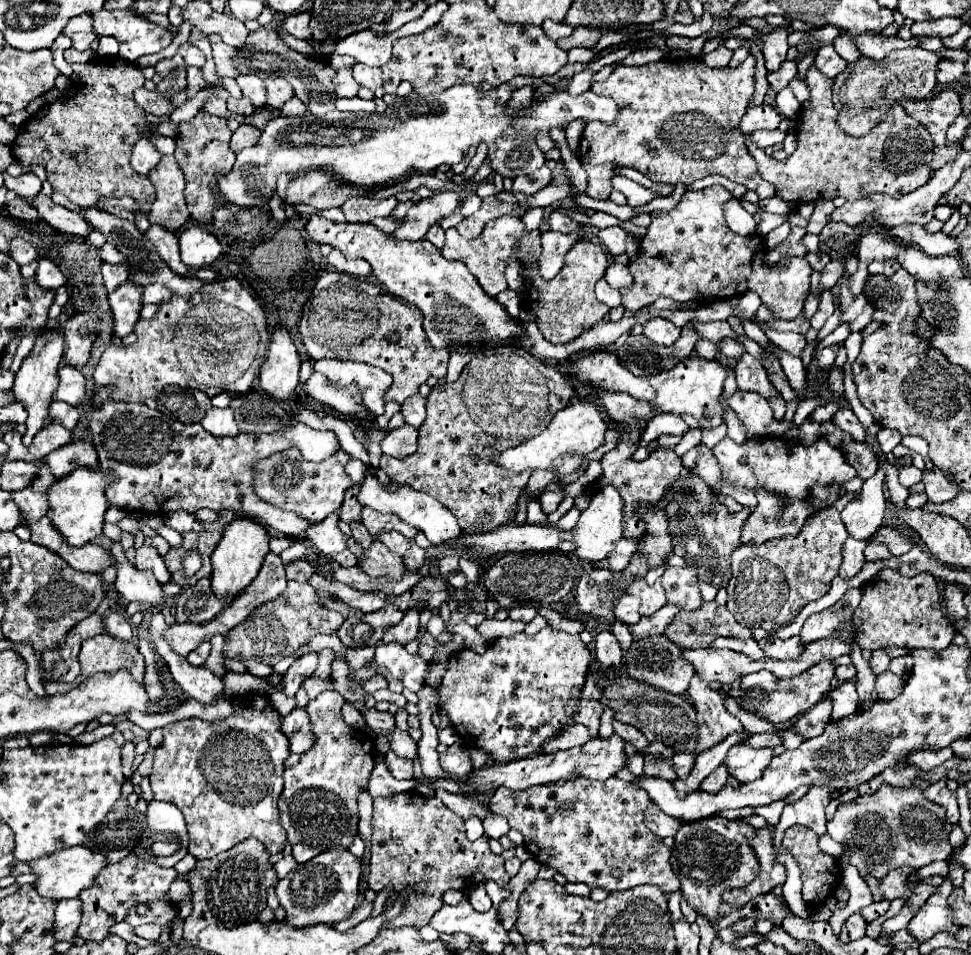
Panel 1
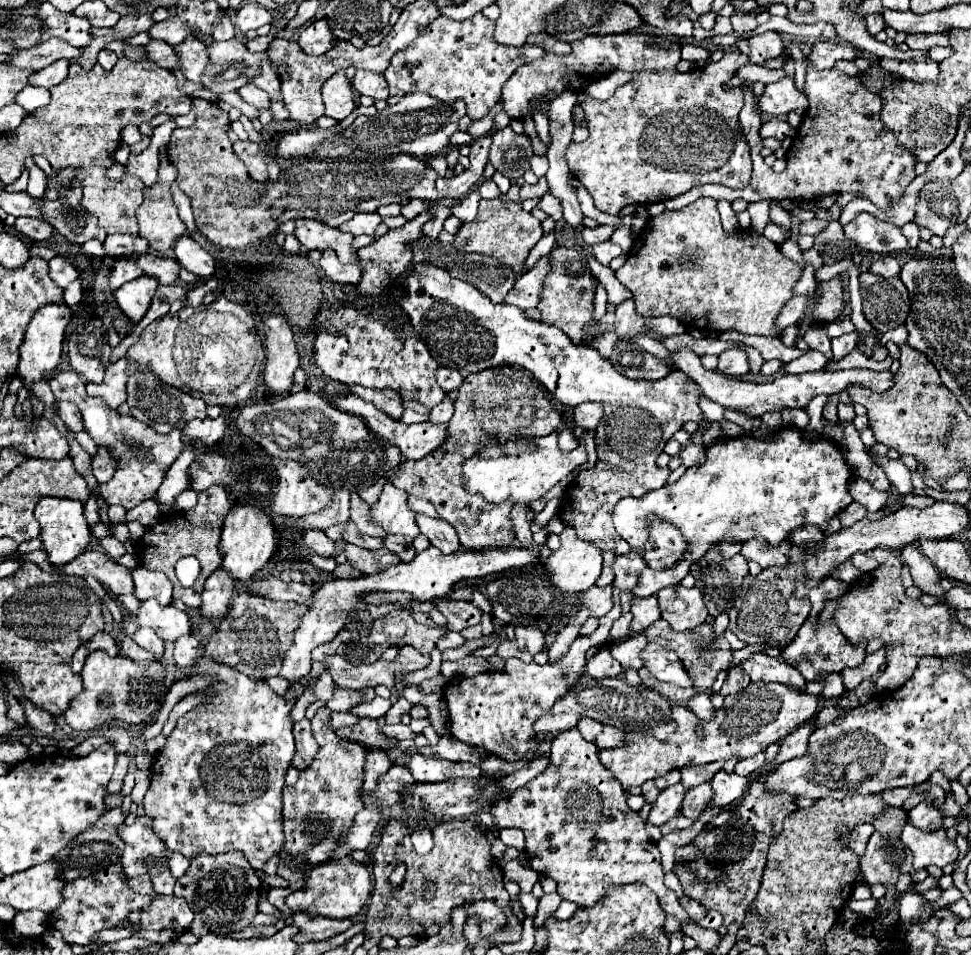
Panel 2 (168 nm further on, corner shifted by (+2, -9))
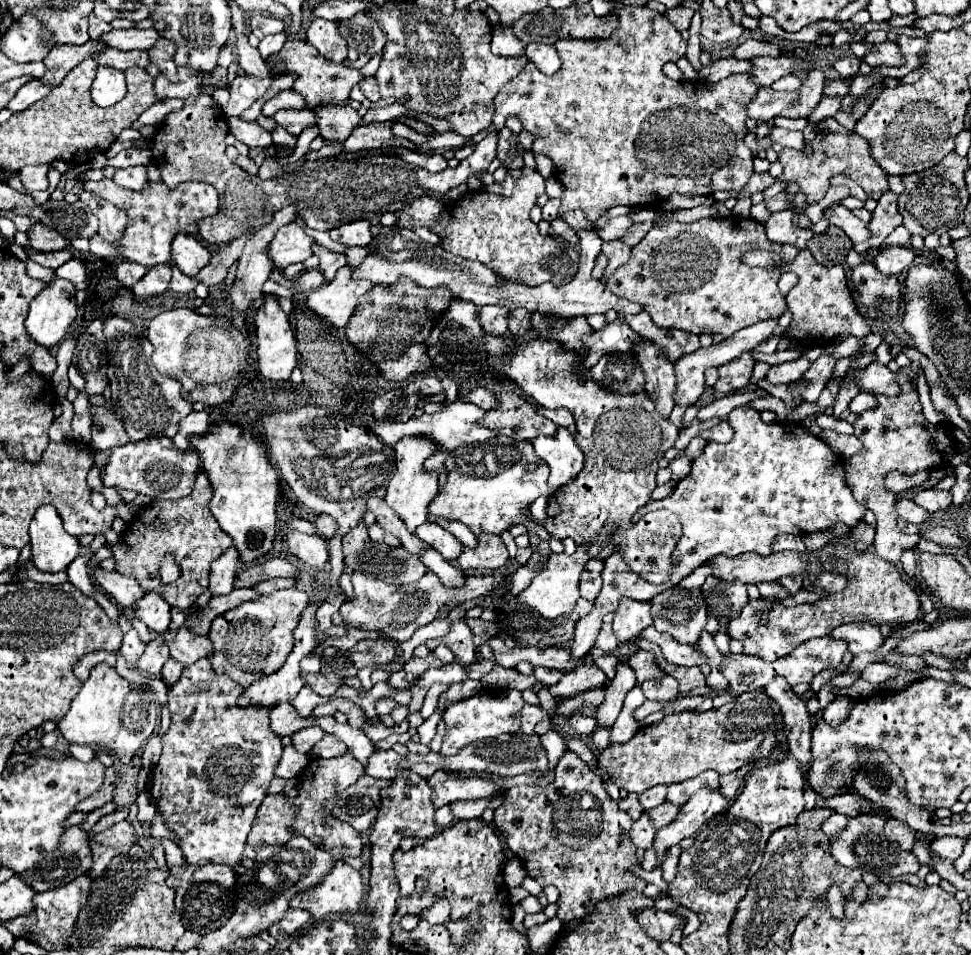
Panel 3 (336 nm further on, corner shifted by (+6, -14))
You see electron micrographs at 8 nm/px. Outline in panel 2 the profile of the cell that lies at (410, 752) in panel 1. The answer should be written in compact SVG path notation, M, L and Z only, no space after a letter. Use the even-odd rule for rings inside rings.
M411 754L407 762L409 772L415 782L439 782L449 778L477 778L479 764L471 762L449 762L443 758L425 758L421 754Z

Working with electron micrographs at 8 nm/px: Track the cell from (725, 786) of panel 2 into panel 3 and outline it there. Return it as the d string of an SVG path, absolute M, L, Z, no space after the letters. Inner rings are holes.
M699 789L693 793L693 797L683 805L681 815L669 827L663 827L655 835L655 855L657 855L657 865L655 869L661 867L665 861L667 851L681 843L685 837L693 837L709 819L713 819L717 813L723 813L729 807L729 801L721 795L721 791L711 791L711 789Z

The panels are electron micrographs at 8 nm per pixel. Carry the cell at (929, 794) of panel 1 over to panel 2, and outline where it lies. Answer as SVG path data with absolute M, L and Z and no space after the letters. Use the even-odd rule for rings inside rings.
M937 800L919 802L913 810L909 810L909 822L923 830L943 828L943 820L945 816L941 814L941 806L937 804Z

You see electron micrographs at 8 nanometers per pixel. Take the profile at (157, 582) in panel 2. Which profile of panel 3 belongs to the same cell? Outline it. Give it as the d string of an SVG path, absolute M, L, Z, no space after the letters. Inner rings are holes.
M151 591L151 593L145 593L141 603L137 603L135 617L139 621L143 621L149 629L163 633L169 629L169 623L171 623L169 611L171 611L171 607L167 605L167 601L161 595L157 595L155 591Z

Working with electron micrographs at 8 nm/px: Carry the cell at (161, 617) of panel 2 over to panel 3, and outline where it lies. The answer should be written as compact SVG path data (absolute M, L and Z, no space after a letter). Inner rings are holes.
M179 633L177 641L173 641L169 649L171 649L171 657L177 659L177 663L191 665L197 659L209 657L213 651L213 643L209 643L209 637L197 637L195 641L189 641L187 635Z

